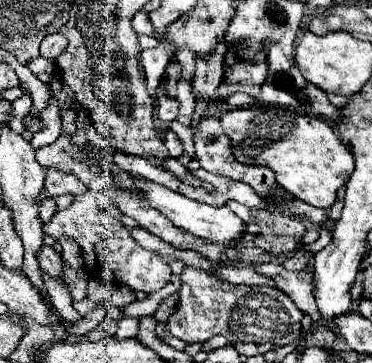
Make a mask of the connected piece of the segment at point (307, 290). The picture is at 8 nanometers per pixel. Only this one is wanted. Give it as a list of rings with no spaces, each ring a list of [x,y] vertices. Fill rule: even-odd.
[[[275,262],[259,264],[259,266],[255,266],[255,270],[271,276],[277,282],[277,288],[283,290],[287,296],[291,296],[291,300],[299,306],[299,310],[303,314],[311,316],[313,322],[319,320],[319,310],[317,310],[315,298],[313,298],[313,272],[309,272],[309,270],[289,272],[285,268],[281,270],[281,266],[275,266]]]

